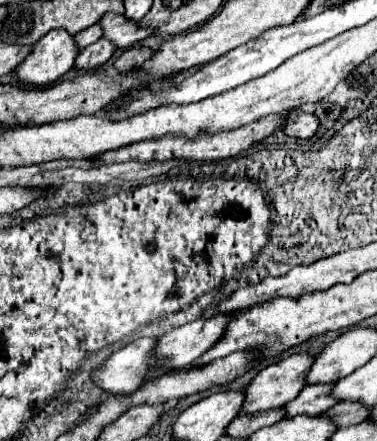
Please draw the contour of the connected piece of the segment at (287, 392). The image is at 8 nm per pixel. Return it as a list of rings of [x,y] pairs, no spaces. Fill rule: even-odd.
[[[290,355],[270,363],[244,389],[244,403],[240,415],[254,415],[268,409],[280,409],[292,401],[304,383],[304,373],[310,369],[310,355]]]

